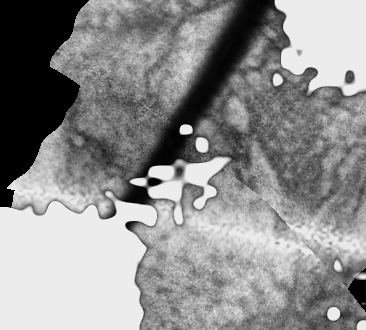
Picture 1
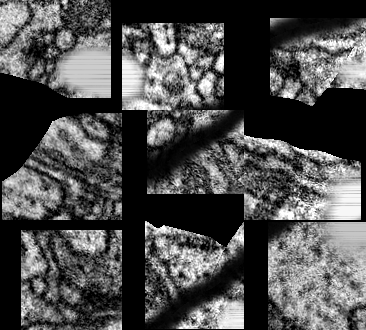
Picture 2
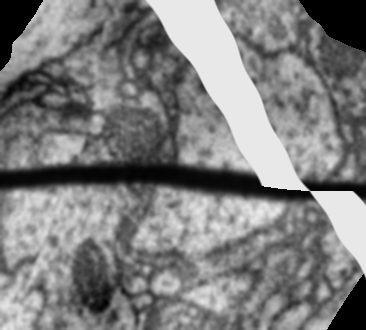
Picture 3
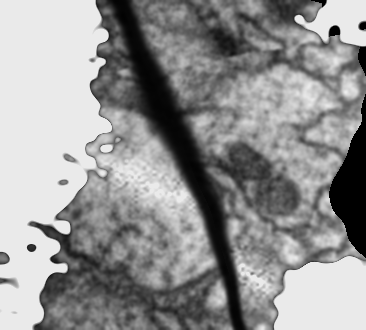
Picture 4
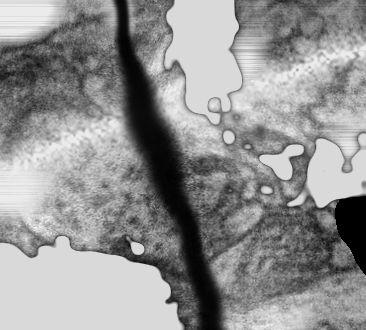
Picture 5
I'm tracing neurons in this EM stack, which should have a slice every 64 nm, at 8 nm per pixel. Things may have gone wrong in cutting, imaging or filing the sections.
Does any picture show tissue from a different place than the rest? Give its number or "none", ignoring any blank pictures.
none

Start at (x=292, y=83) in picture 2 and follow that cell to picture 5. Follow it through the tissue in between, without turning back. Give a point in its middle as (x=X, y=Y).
(x=263, y=2)

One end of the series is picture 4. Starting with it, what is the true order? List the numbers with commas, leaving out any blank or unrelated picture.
4, 1, 2, 3, 5

